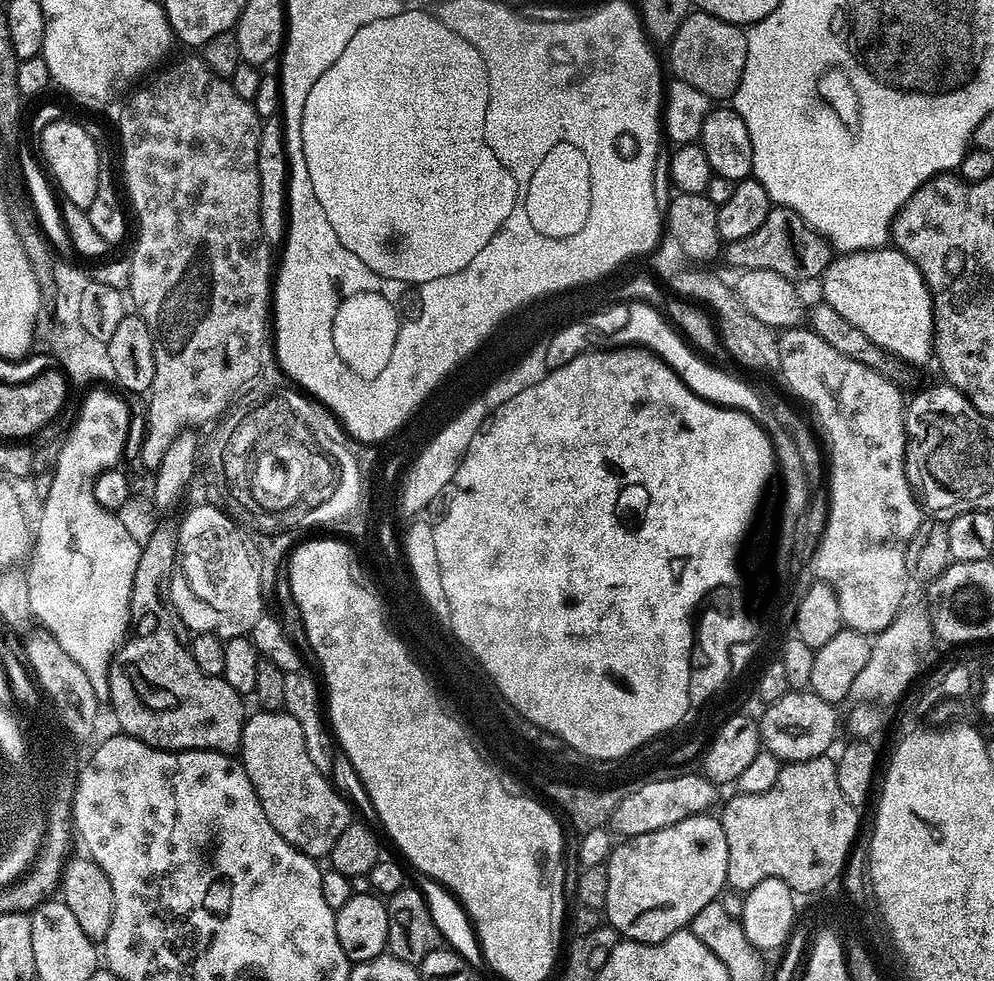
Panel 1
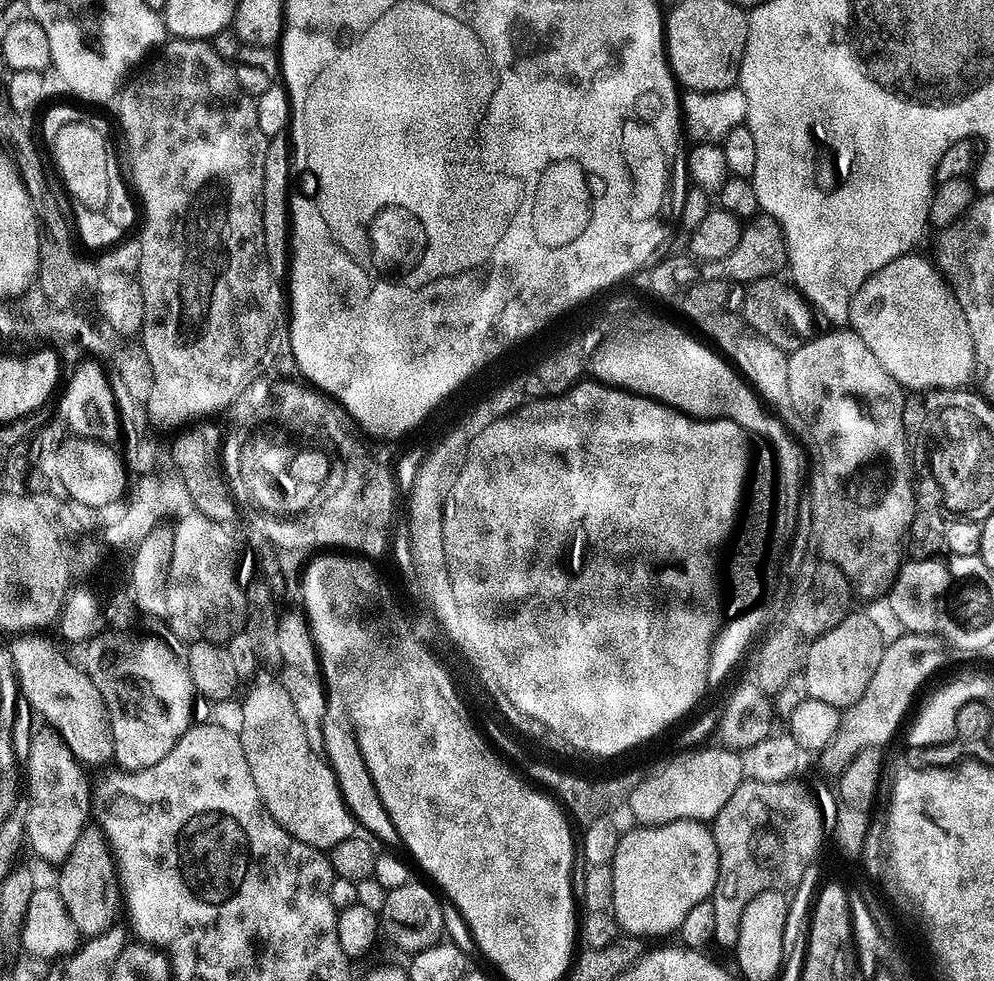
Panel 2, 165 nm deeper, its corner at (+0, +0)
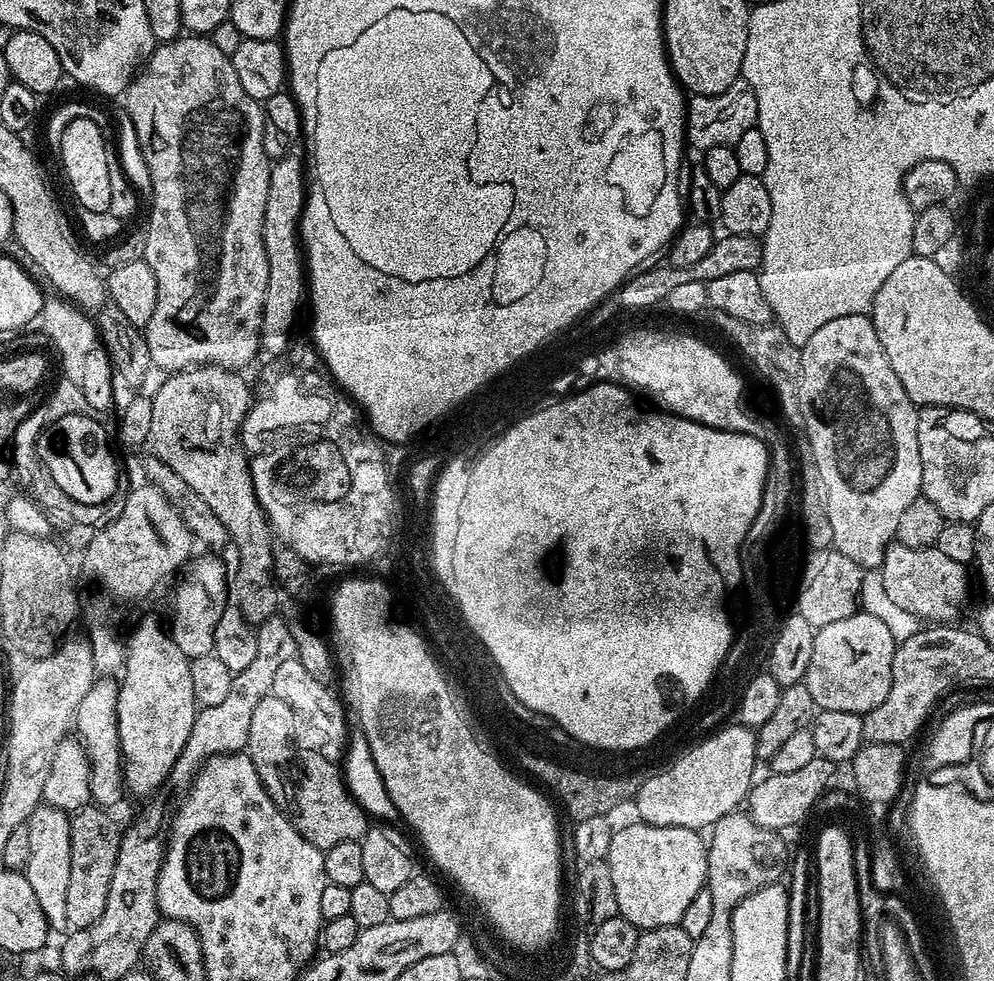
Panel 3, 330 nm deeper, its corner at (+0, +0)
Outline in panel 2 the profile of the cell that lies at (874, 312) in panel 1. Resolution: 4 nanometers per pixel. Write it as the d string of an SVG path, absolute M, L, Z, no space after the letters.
M905 254L894 258L894 262L890 262L886 266L882 266L882 270L878 270L874 274L870 274L860 286L856 293L852 295L852 301L848 304L848 324L851 331L858 334L858 338L862 338L862 342L866 342L866 346L870 346L870 354L874 354L874 358L878 358L878 362L882 362L882 370L886 370L886 374L890 374L890 378L894 378L905 390L923 390L925 388L958 388L967 385L974 376L975 360L973 358L972 339L970 338L970 326L966 326L966 314L962 314L962 306L958 306L958 302L954 298L952 289L948 287L948 281L940 274L940 269L936 267L931 259L928 260L924 256L916 256L917 254Z

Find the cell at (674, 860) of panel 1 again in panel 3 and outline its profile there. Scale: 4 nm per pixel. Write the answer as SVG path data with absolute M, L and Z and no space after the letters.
M643 822L635 823L625 823L618 833L612 834L606 857L610 880L614 882L614 898L618 898L618 913L641 930L679 924L682 914L686 914L686 906L694 902L694 894L706 888L708 850L705 837L700 837L703 835L694 828L663 828Z

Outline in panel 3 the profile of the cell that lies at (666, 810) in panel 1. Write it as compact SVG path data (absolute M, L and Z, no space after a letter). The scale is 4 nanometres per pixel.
M739 722L726 727L705 735L694 746L692 756L680 760L680 764L664 772L664 776L655 776L641 783L634 805L640 815L637 817L643 823L663 828L708 830L747 801L754 783L752 775L758 767L756 733Z

